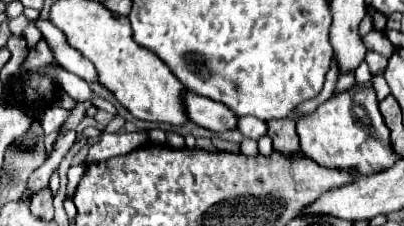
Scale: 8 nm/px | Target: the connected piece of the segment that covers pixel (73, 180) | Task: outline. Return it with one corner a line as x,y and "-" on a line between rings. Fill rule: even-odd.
79,164
79,166
73,166
71,170
69,170
69,184
67,184
67,194
69,196
73,196
75,194
75,188
77,188
77,184
79,184
79,180
83,178
83,174
85,174
85,164

